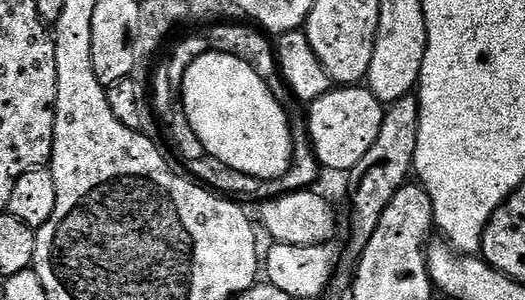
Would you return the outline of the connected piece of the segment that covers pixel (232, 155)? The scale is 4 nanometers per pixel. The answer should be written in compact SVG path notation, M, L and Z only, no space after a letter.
M206 52L187 68L179 102L183 107L183 118L190 122L209 158L218 158L237 174L246 174L247 177L262 182L273 182L284 177L293 158L290 117L286 107L283 104L281 107L279 99L281 98L271 90L269 84L256 74L251 64L237 59L235 55Z

